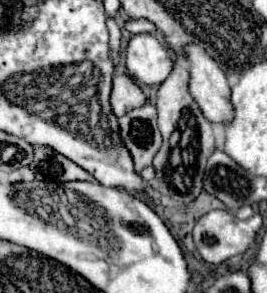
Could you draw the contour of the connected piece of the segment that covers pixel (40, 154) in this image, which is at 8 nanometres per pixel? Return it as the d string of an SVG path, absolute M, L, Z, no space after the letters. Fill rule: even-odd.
M37 146L35 148L35 158L29 164L37 180L43 182L71 182L71 180L87 180L93 182L95 178L79 168L75 162L69 158L57 154L49 146Z

